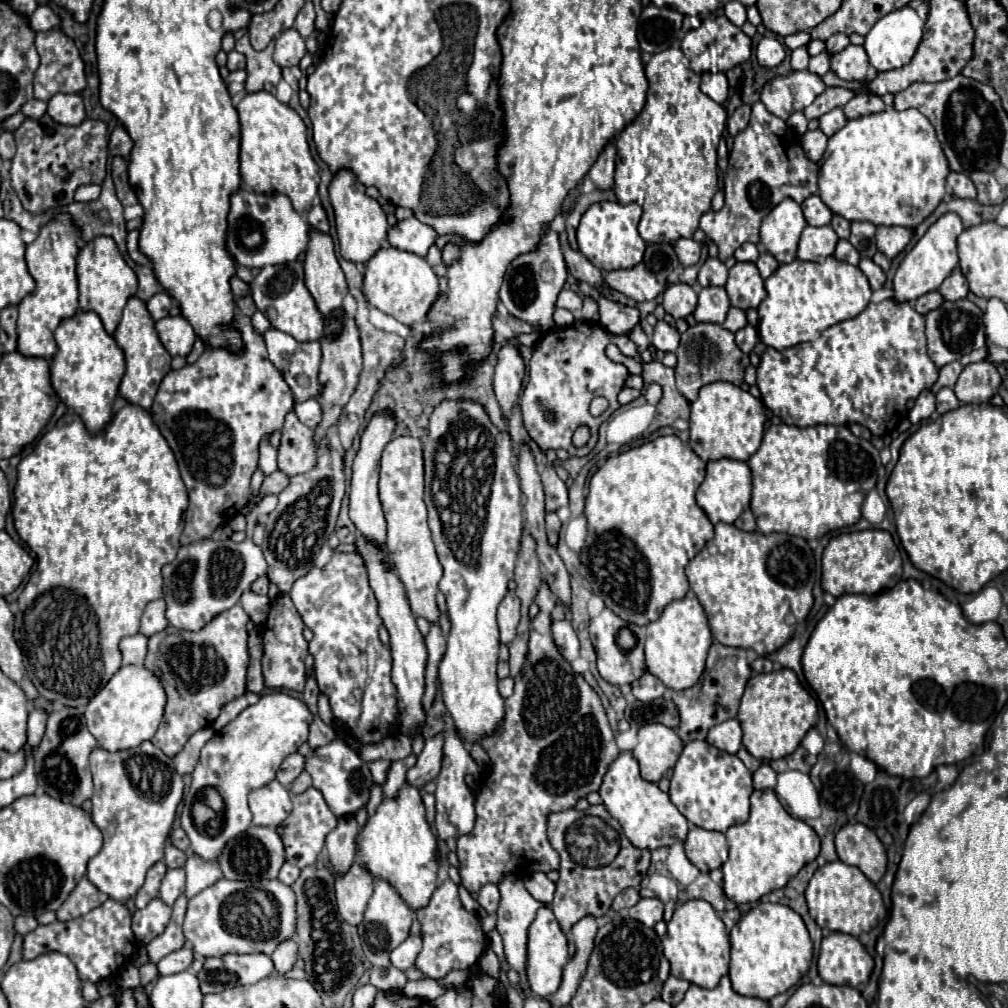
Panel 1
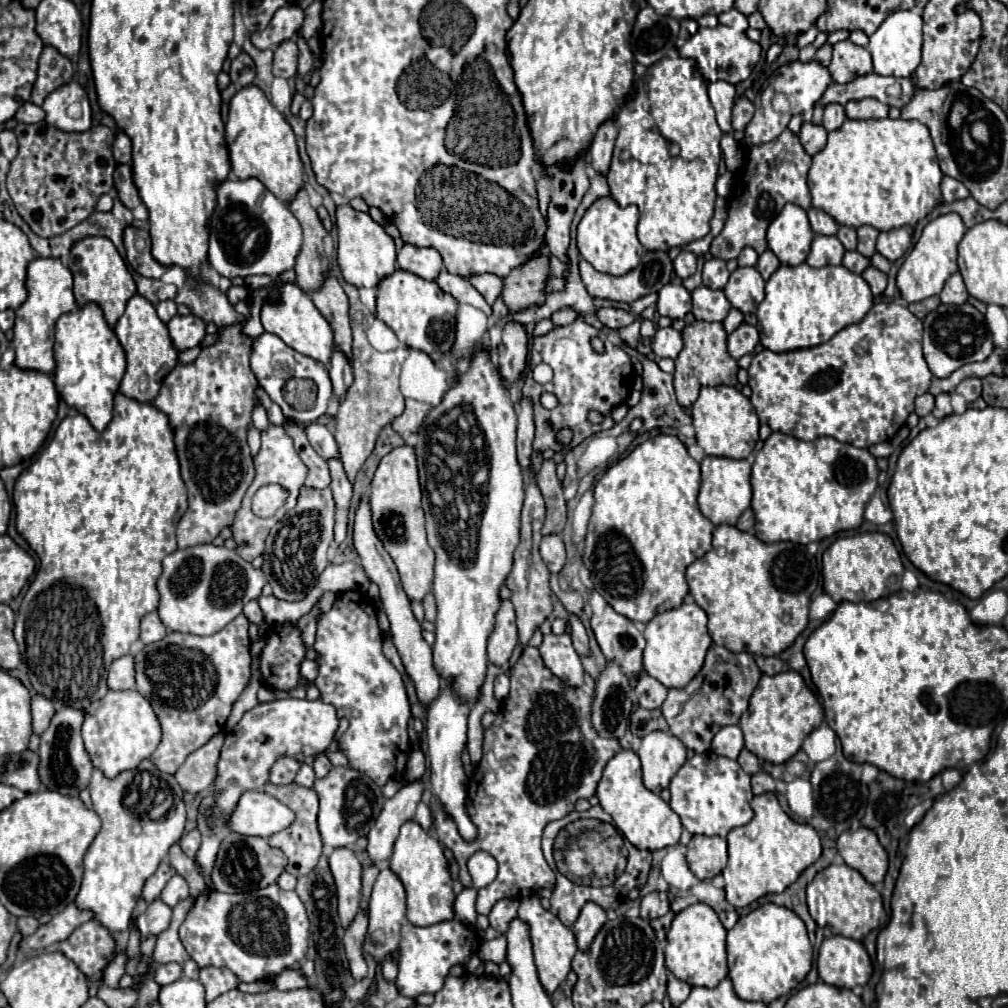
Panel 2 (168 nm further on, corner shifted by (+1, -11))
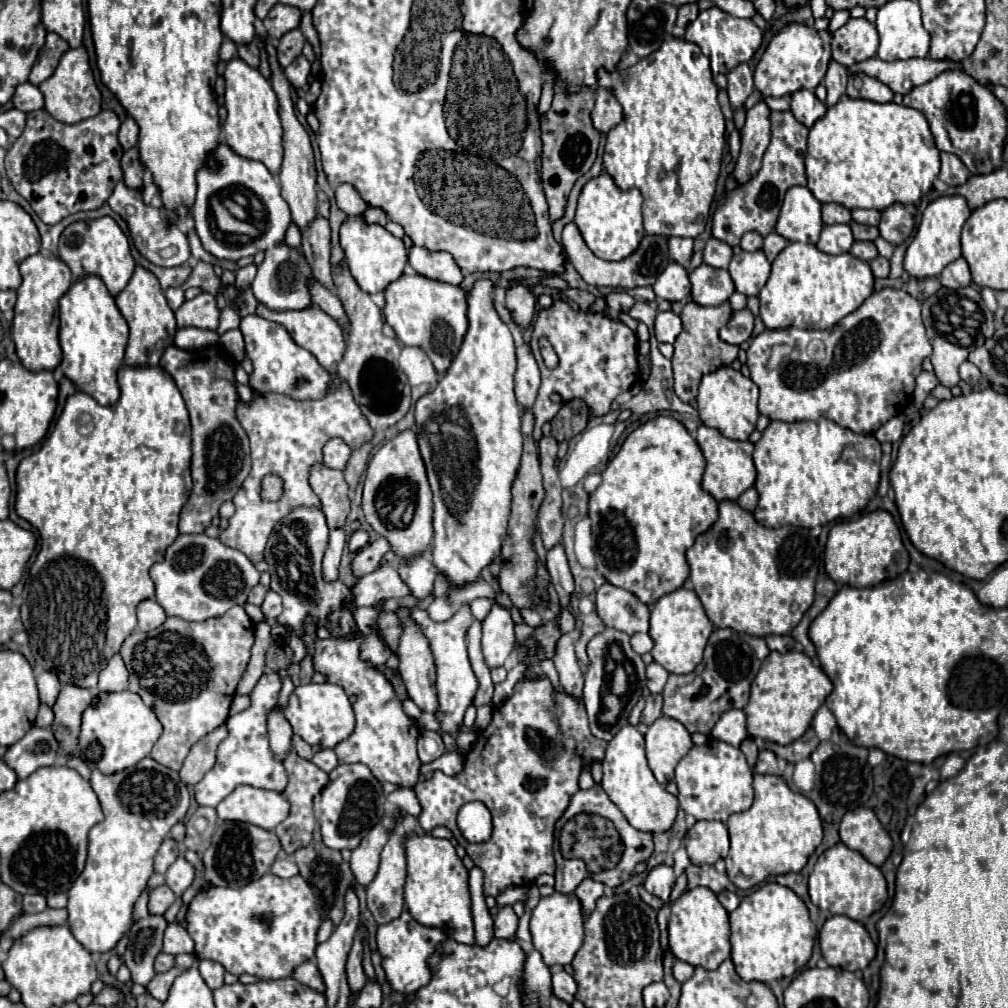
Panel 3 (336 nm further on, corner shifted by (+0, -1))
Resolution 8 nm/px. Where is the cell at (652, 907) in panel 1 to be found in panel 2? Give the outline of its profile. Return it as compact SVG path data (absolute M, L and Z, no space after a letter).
M656 891L654 893L648 893L640 901L640 917L644 917L644 919L658 919L666 911L670 911L670 905L666 901L660 901L658 895L656 895Z

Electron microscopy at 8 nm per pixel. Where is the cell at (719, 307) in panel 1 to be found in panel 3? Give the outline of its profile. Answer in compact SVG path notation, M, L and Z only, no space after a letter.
M705 263L693 269L689 273L689 279L693 285L693 291L691 291L693 301L699 305L711 305L711 307L721 305L735 291L735 285L727 269L711 269Z

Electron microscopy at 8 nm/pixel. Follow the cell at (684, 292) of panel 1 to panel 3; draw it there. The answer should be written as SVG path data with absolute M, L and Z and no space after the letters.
M671 261L671 265L667 265L667 269L657 277L653 291L657 299L667 299L669 303L681 301L691 295L689 273L685 271L685 267L675 265L675 261Z

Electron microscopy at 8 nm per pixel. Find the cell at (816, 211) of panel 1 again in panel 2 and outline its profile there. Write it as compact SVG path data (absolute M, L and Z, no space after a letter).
M808 209L808 219L814 235L834 235L838 231L838 223L820 209Z

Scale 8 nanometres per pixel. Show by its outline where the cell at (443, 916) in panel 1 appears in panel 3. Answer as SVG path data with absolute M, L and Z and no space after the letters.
M403 911L397 919L393 919L387 925L379 925L377 929L377 949L381 953L381 967L385 969L387 981L393 991L409 995L427 985L431 979L431 969L427 965L427 957L437 949L437 945L447 939L447 935L441 929L425 927L417 923L409 911Z

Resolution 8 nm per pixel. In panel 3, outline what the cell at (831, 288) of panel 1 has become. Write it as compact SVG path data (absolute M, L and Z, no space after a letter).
M789 243L771 263L771 275L759 293L761 319L769 329L829 329L855 311L871 293L873 273L867 261L851 253L829 255L809 243Z

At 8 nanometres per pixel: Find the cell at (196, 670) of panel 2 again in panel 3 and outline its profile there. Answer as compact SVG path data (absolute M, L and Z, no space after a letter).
M241 605L231 607L223 617L211 617L207 621L191 623L181 617L167 617L159 629L153 631L133 631L121 645L119 655L129 671L129 691L137 693L143 703L147 703L163 725L163 733L153 745L151 757L161 765L179 771L191 745L201 737L217 729L227 721L229 705L235 695L235 687L247 669L251 647L255 637L255 625Z

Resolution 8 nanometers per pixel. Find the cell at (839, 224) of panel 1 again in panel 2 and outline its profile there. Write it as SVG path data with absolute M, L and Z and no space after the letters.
M840 227L836 237L840 239L840 243L846 247L846 249L854 249L856 247L856 231L852 227Z

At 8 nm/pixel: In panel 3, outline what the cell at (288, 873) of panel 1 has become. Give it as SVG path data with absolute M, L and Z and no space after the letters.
M279 857L271 865L271 873L277 875L277 877L293 877L293 875L299 873L299 869L297 869L297 865L289 857Z

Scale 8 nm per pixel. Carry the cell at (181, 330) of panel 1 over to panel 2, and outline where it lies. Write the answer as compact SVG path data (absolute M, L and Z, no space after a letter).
M176 315L174 319L170 319L168 335L170 335L174 349L188 351L200 345L200 341L204 339L204 327L206 325L198 317L192 317L192 315L186 315L186 317Z

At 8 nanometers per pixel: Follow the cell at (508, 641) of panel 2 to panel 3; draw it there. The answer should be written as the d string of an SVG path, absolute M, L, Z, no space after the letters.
M493 605L491 613L483 621L483 657L489 669L501 667L515 647L513 619L507 609Z

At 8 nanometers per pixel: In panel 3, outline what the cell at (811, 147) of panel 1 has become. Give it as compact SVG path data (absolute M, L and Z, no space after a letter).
M799 89L795 93L791 93L791 113L795 115L797 121L801 121L803 125L811 127L817 119L821 119L825 115L827 107L825 103L821 103L813 91L809 89Z

